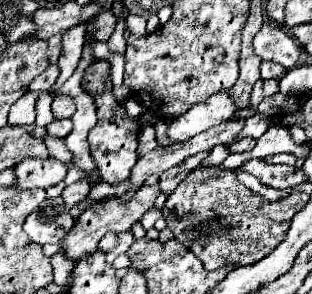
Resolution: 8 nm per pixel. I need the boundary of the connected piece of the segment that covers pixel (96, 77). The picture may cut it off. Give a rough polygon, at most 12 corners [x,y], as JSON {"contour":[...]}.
{"contour":[[94,61],[82,83],[92,97],[102,93],[110,79],[110,63]]}

